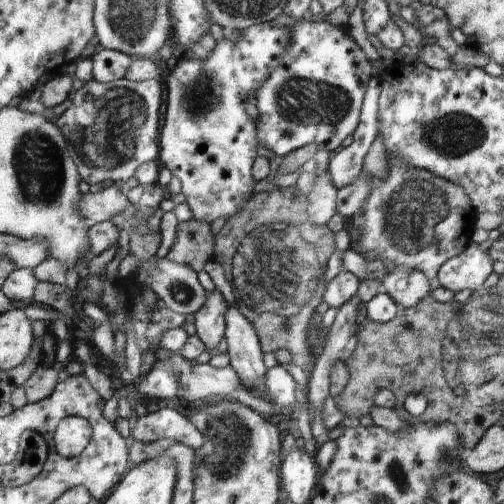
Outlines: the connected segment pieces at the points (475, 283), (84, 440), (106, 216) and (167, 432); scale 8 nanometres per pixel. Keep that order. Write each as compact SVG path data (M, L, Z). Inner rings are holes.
M472 242L468 250L451 258L440 268L440 286L452 290L455 294L470 288L480 290L484 280L492 274L492 257L488 251L480 250L479 244Z
M69 417L64 420L56 434L57 450L65 458L81 456L92 443L92 424L83 417Z
M112 185L97 193L84 194L80 202L80 212L94 224L112 221L120 212L126 210L132 202L128 195L123 194L120 188Z
M161 408L154 414L135 416L132 420L132 439L141 442L172 440L189 445L198 452L208 442L208 436L200 431L194 419L188 420L180 410Z

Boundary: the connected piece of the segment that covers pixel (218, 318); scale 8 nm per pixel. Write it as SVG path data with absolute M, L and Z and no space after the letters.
M216 289L207 304L196 316L198 335L207 345L207 354L214 356L220 344L227 339L227 313L230 306L224 294Z

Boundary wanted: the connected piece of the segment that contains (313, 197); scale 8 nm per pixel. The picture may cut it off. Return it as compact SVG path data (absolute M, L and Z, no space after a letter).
M320 170L318 176L315 174L314 186L309 194L310 219L316 226L328 224L328 220L336 214L337 190L332 186L328 170Z

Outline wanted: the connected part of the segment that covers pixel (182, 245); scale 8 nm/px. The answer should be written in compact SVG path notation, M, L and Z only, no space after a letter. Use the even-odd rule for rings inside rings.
M194 218L180 223L176 244L165 258L202 272L214 259L216 244L217 236L212 232L210 222Z

